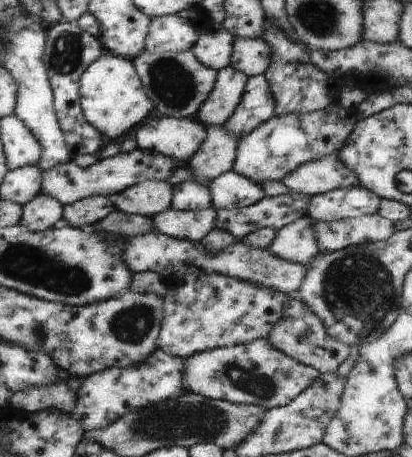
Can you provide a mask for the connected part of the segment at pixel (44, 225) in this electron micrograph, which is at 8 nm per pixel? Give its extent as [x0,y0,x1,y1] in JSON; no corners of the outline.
[17,193,61,233]

